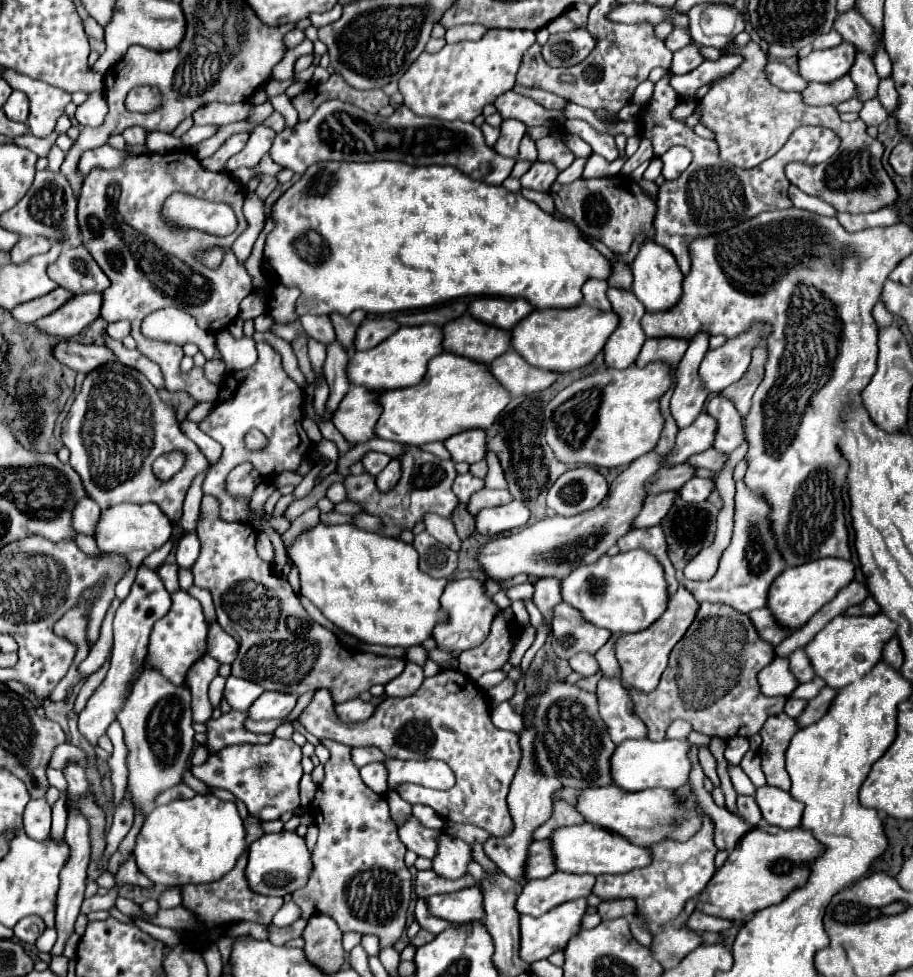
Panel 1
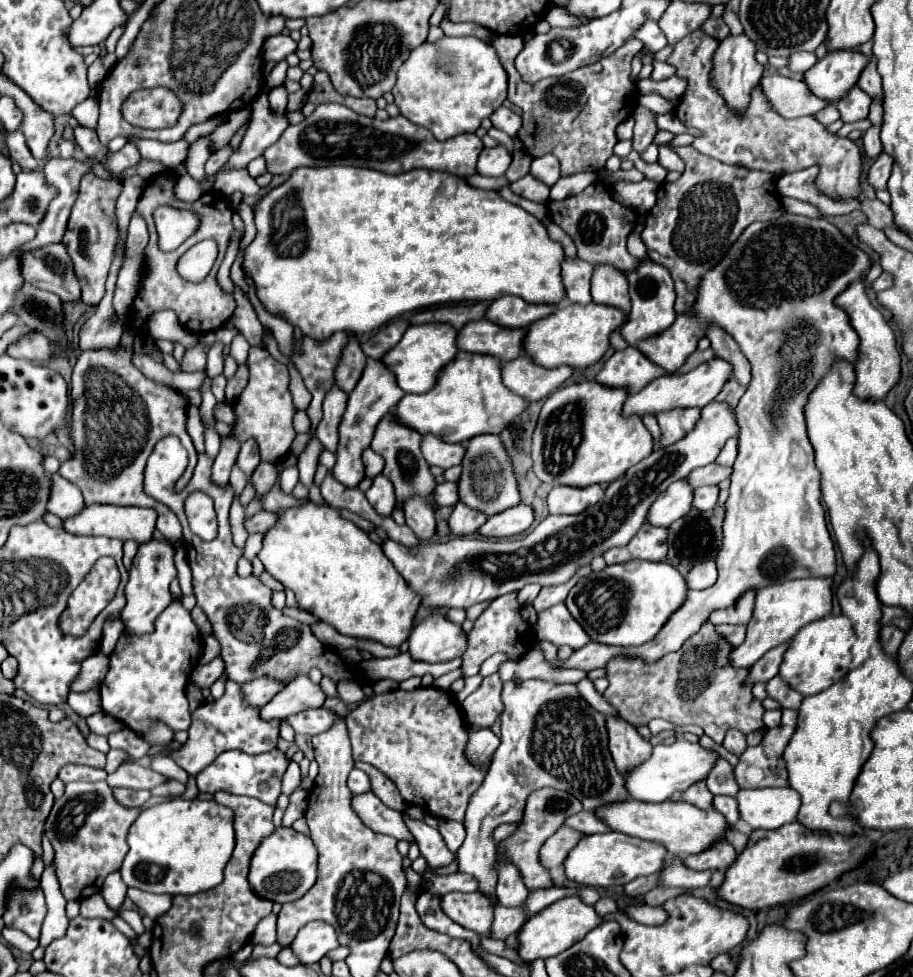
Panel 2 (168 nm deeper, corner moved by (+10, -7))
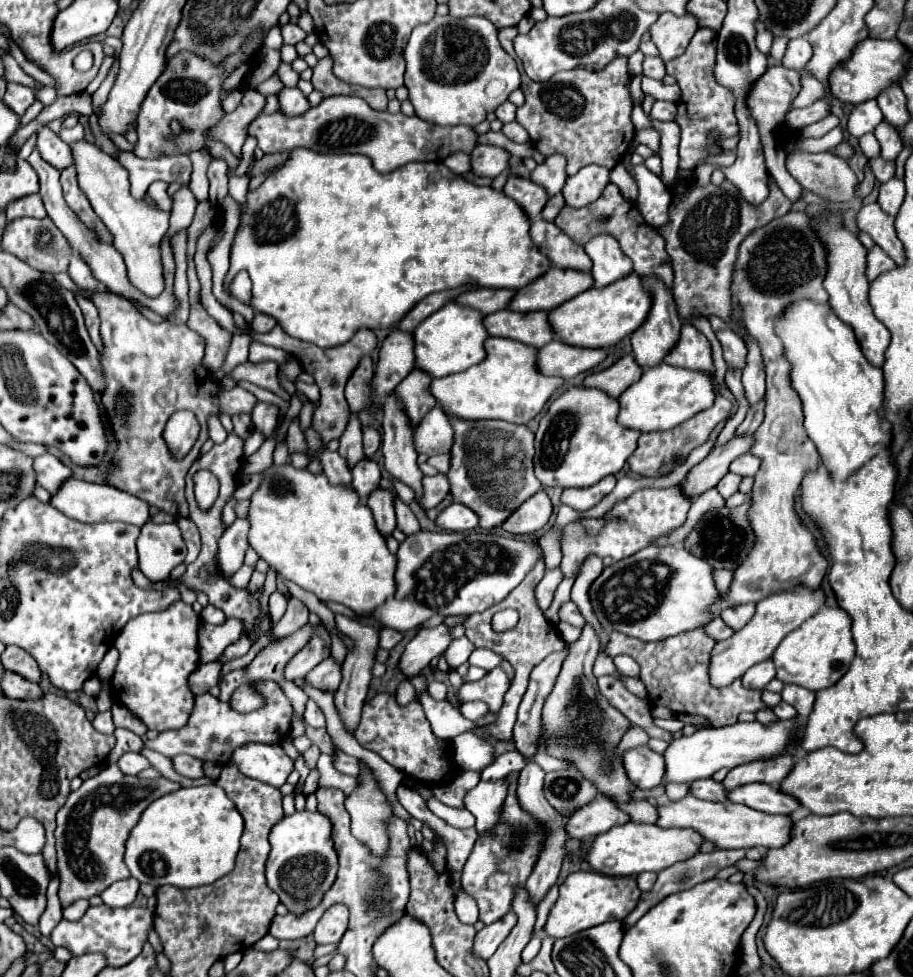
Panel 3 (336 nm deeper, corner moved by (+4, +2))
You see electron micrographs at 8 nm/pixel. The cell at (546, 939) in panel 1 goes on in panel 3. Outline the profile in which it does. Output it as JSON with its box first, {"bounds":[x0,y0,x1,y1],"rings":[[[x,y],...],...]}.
{"bounds":[543,871,639,939],"rings":[[[595,871],[571,873],[565,879],[565,883],[559,887],[559,899],[549,913],[543,933],[559,939],[607,921],[615,921],[615,919],[621,921],[635,909],[637,901],[639,901],[639,887],[635,877],[609,877]]]}

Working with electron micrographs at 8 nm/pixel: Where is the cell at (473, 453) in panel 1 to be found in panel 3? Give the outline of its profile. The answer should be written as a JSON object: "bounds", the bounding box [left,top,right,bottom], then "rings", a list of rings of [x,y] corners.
{"bounds":[415,405,453,455],"rings":[[[435,405],[415,427],[415,451],[425,455],[449,453],[453,441],[453,429],[447,415]]]}

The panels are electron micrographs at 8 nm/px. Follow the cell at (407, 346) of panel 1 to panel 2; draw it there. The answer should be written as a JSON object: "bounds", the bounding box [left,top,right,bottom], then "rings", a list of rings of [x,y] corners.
{"bounds":[381,324,457,394],"rings":[[[419,324],[419,326],[409,326],[403,338],[381,358],[381,362],[393,372],[397,386],[403,392],[409,394],[423,394],[433,388],[437,372],[451,362],[457,354],[455,346],[455,336],[457,332],[449,324]]]}

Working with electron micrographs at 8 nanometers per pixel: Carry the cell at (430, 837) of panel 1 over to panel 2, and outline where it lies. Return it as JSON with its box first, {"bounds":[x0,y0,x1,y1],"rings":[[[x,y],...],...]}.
{"bounds":[353,792,415,844],"rings":[[[373,792],[353,796],[353,810],[371,830],[393,836],[395,840],[405,840],[409,844],[415,842],[413,834],[409,832],[403,820],[403,814],[397,810],[389,810]]]}

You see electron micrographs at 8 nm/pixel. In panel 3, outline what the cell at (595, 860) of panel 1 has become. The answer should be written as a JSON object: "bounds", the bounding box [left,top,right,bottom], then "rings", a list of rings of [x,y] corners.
{"bounds":[587,821,705,875],"rings":[[[631,821],[599,835],[589,849],[587,861],[595,871],[605,875],[639,875],[643,871],[663,871],[673,863],[687,861],[695,853],[699,853],[703,841],[705,839],[693,829],[679,829],[679,827],[663,829],[659,825]]]}

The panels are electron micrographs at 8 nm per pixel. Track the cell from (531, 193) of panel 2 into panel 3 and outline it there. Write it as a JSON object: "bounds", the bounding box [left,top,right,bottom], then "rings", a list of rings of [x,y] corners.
{"bounds":[503,177,547,219],"rings":[[[511,177],[505,183],[503,193],[513,199],[529,219],[539,217],[539,213],[543,211],[545,203],[547,203],[547,193],[545,189],[541,189],[541,185],[535,185],[531,179],[525,177]]]}

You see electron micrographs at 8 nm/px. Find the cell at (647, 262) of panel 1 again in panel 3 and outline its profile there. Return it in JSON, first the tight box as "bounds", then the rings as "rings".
{"bounds":[631,277,681,369],"rings":[[[643,277],[643,285],[653,295],[653,307],[649,311],[647,321],[631,335],[631,345],[633,345],[633,357],[635,357],[637,365],[641,365],[643,369],[647,369],[647,367],[659,365],[665,359],[665,355],[677,345],[679,333],[681,333],[681,319],[677,315],[673,293],[669,289],[665,289],[665,285],[659,279],[655,279],[655,277]]]}

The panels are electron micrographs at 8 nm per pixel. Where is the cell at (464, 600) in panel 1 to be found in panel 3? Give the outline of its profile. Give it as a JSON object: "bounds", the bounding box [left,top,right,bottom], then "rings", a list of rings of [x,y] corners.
{"bounds":[397,625,451,677],"rings":[[[445,625],[419,631],[407,643],[399,659],[399,665],[397,665],[399,673],[403,673],[403,677],[415,677],[429,665],[433,657],[445,653],[449,645],[451,645],[451,633],[449,633],[449,627]]]}

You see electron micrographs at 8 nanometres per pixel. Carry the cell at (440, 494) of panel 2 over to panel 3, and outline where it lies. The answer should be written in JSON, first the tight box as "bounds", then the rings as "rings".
{"bounds":[421,475,449,511],"rings":[[[435,475],[435,477],[423,477],[423,495],[421,495],[421,509],[427,511],[427,509],[433,509],[437,507],[443,497],[449,493],[449,481],[445,475]]]}

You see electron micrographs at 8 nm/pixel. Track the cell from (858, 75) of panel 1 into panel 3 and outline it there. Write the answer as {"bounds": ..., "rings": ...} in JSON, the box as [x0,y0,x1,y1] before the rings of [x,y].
{"bounds":[847,101,883,137],"rings":[[[867,101],[863,105],[857,105],[851,111],[847,131],[853,137],[861,137],[865,133],[873,133],[881,121],[883,121],[883,113],[881,113],[877,101]]]}

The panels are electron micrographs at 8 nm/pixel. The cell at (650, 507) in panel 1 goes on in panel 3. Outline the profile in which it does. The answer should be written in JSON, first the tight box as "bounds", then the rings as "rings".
{"bounds":[683,435,755,497],"rings":[[[737,435],[727,445],[711,451],[699,465],[695,465],[689,471],[683,483],[683,491],[689,497],[697,497],[705,493],[705,489],[715,487],[729,473],[731,461],[749,453],[753,443],[755,443],[755,435]]]}

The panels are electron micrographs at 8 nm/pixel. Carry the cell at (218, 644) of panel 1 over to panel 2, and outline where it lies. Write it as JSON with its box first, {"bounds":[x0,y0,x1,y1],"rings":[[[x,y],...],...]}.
{"bounds":[191,656,223,688],"rings":[[[217,656],[207,664],[199,664],[197,670],[191,674],[191,680],[197,682],[199,688],[209,688],[221,674],[223,674],[223,662]]]}

